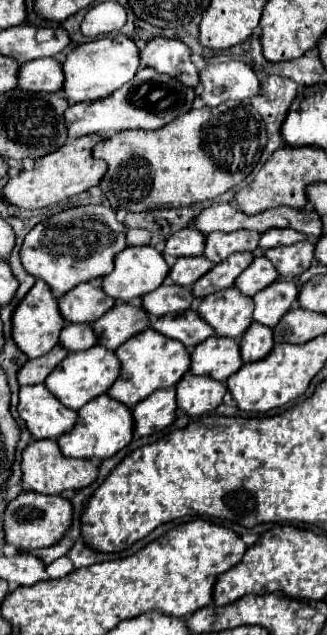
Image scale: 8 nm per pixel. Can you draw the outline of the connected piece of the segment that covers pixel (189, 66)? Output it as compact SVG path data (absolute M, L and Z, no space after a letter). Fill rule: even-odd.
M151 38L141 50L141 60L161 74L173 74L185 86L196 88L199 71L191 60L191 48L181 40Z

